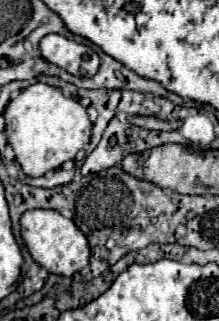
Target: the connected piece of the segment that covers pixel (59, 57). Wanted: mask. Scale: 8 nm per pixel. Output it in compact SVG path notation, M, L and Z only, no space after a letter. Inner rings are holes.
M46 34L40 40L40 52L44 60L68 70L74 76L92 76L100 66L100 58L90 46L60 34Z

